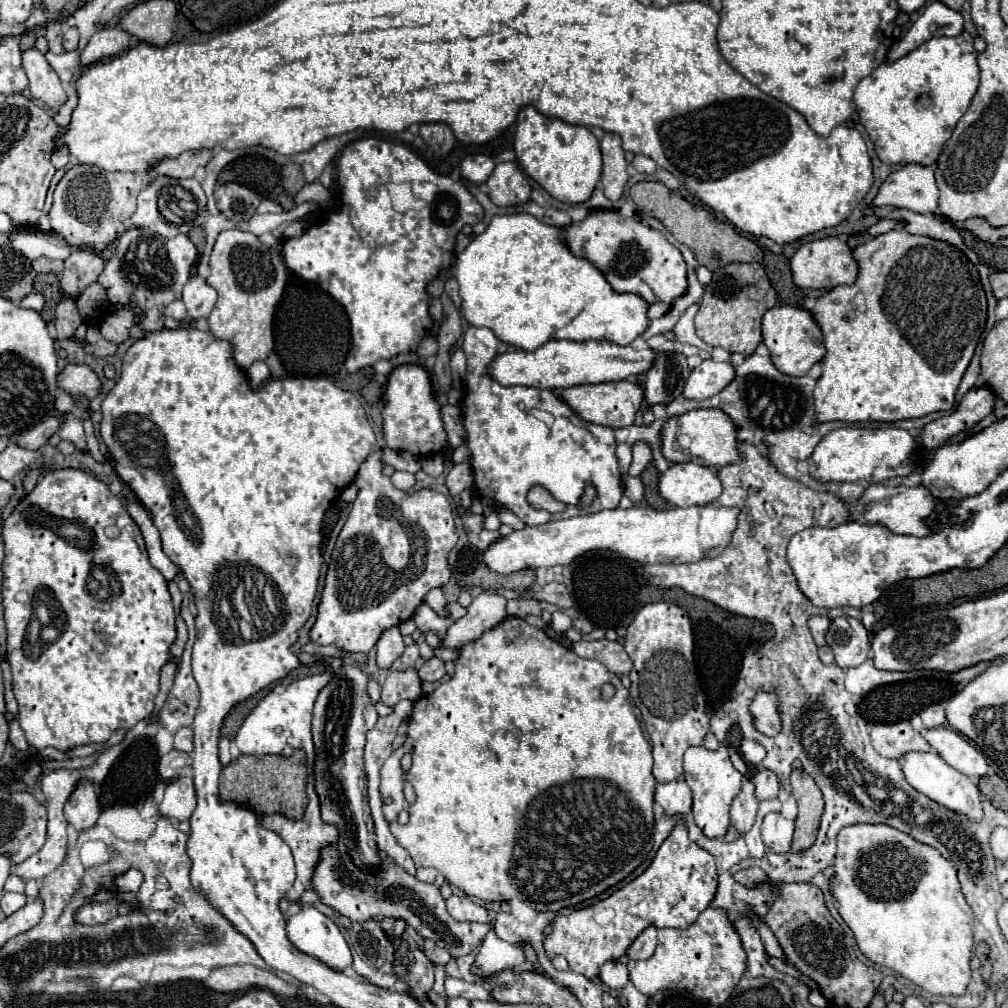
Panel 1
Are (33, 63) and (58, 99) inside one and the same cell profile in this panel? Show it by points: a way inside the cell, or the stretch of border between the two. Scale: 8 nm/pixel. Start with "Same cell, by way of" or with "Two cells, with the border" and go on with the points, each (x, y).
Same cell, by way of (46, 79)

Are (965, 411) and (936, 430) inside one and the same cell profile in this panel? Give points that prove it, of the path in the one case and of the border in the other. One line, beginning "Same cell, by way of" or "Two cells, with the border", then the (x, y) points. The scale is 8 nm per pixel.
Same cell, by way of (943, 432)

